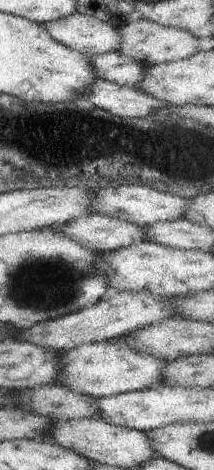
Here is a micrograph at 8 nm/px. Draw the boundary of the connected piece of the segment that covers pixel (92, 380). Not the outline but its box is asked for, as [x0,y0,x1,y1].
[66,339,168,398]

